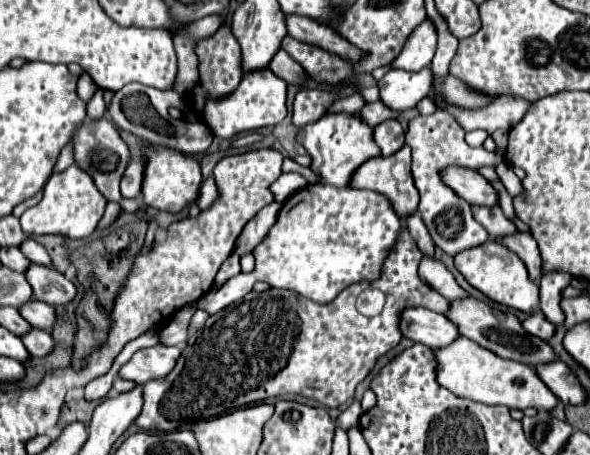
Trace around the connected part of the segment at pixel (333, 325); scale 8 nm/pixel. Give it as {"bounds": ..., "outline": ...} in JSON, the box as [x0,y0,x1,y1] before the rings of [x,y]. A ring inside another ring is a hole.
{"bounds":[135,226,449,432],"outline":[[[403,226],[385,258],[379,280],[351,284],[329,304],[317,306],[313,300],[283,288],[249,292],[209,316],[205,326],[189,336],[191,344],[183,348],[169,376],[149,380],[143,386],[145,404],[135,420],[137,426],[151,432],[185,430],[195,420],[213,418],[231,408],[235,410],[285,394],[315,398],[325,408],[339,408],[353,398],[355,386],[371,372],[377,358],[399,344],[399,314],[405,308],[423,306],[433,312],[445,312],[449,306],[439,292],[419,278],[417,266],[421,258],[421,250]],[[367,286],[379,288],[387,296],[383,312],[373,318],[355,310],[355,298]]]}

